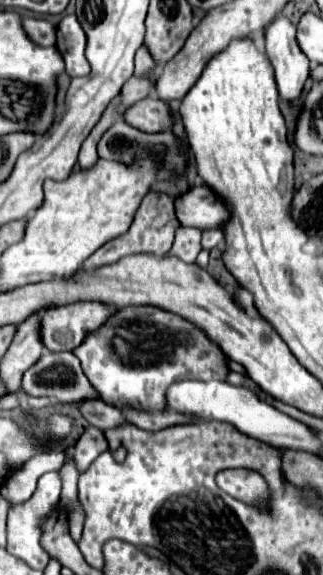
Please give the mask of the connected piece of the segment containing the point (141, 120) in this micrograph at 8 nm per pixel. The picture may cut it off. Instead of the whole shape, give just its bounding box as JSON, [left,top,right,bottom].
[123,96,173,132]

